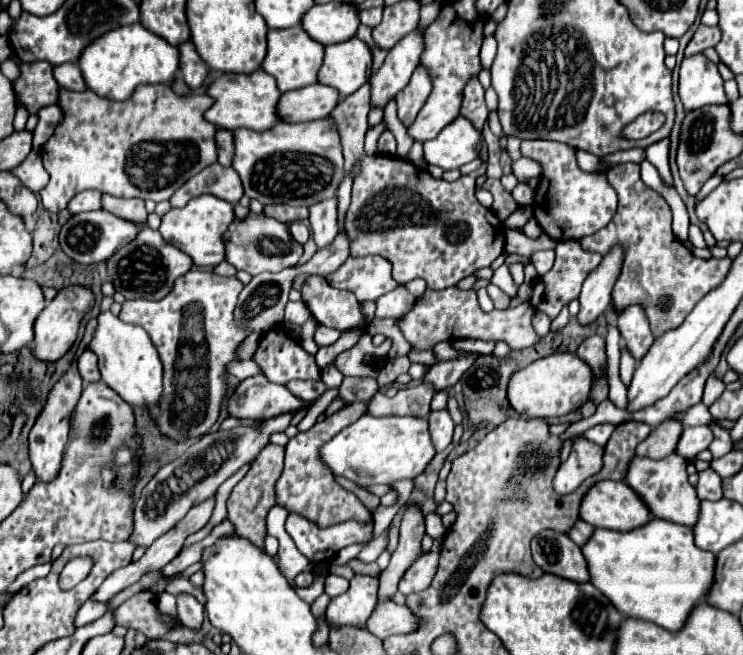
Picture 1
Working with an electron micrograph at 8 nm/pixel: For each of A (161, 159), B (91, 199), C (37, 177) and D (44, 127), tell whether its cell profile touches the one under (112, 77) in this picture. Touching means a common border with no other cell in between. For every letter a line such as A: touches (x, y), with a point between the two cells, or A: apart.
A: touches (130, 95)
B: apart
C: apart
D: apart

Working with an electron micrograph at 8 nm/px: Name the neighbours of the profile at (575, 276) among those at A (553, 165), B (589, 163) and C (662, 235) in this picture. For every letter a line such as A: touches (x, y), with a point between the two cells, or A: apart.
A: touches (567, 239)
B: apart
C: touches (587, 250)

